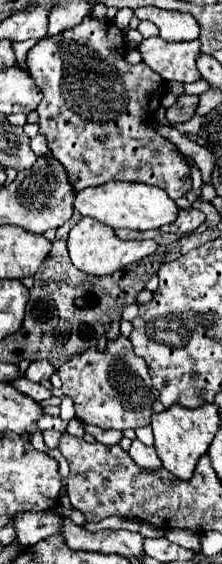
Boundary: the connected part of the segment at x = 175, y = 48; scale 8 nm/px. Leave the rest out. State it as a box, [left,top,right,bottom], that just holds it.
[139,37,201,83]

